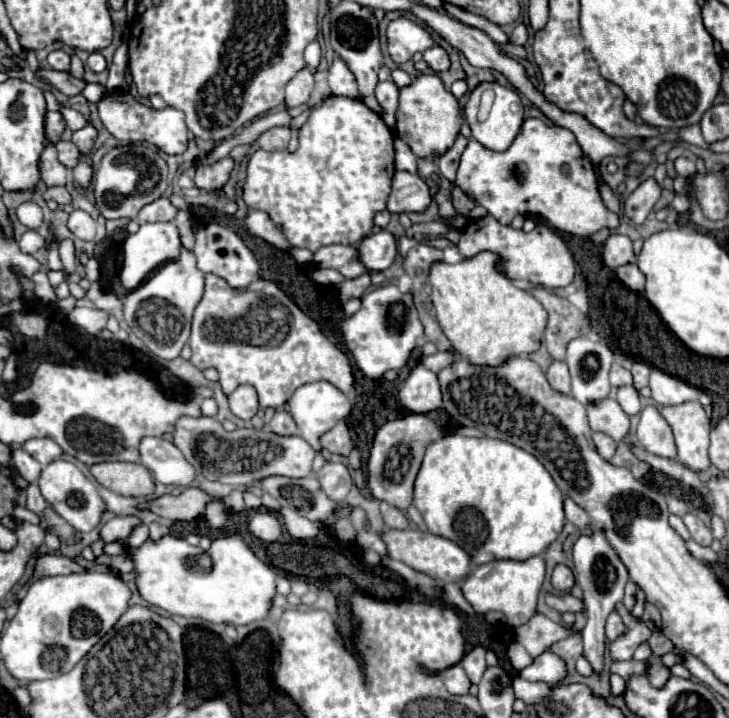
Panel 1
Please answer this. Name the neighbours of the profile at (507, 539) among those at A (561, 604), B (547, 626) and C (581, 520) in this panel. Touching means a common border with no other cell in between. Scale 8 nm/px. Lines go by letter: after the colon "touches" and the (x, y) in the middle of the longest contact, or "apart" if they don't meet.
A: apart
B: apart
C: touches (563, 508)

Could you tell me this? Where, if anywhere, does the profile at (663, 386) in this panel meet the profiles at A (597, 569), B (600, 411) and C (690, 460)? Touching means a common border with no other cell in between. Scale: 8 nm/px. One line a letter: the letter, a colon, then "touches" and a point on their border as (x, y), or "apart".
A: apart
B: apart
C: touches (678, 404)

